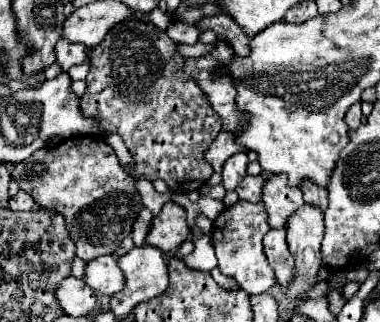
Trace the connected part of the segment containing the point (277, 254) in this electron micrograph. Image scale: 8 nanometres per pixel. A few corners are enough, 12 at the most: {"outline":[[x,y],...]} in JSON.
{"outline":[[269,229],[265,255],[285,291],[293,275],[293,255],[285,229]]}

